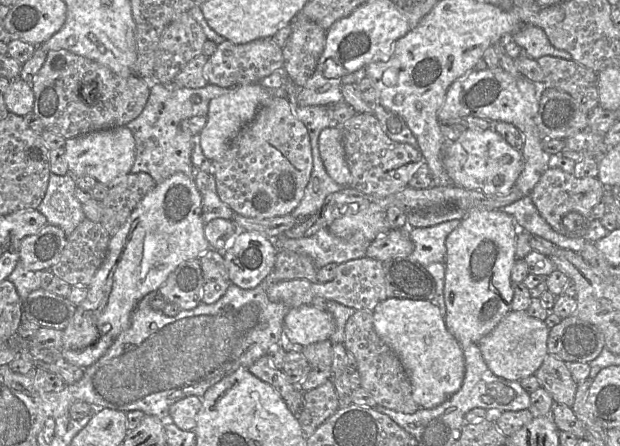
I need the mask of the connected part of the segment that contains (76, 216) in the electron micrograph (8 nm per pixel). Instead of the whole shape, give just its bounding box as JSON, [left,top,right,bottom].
[37,173,85,236]

